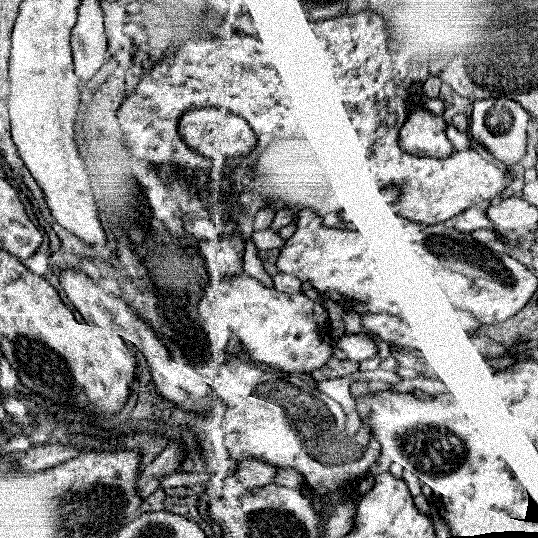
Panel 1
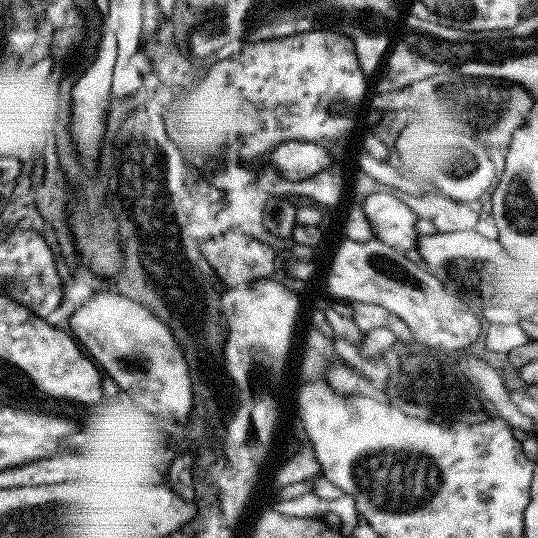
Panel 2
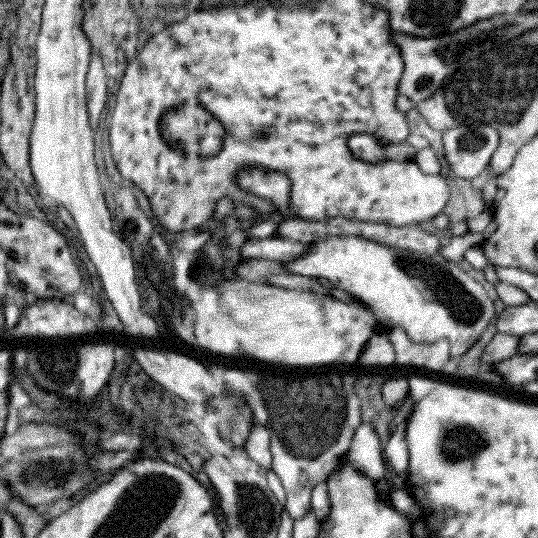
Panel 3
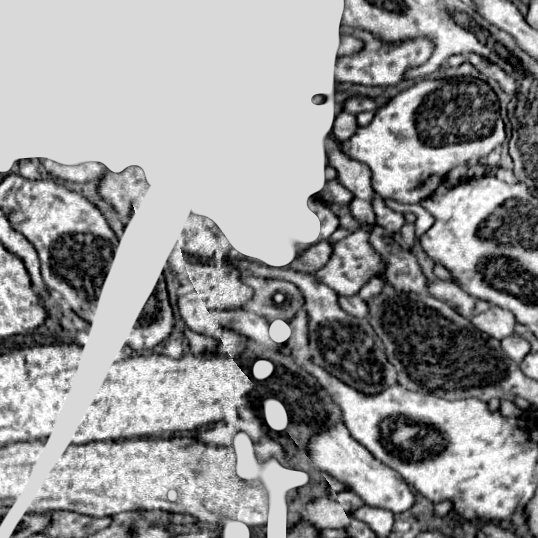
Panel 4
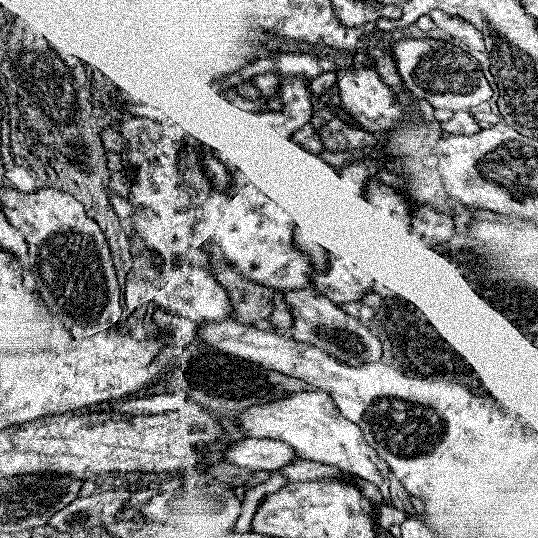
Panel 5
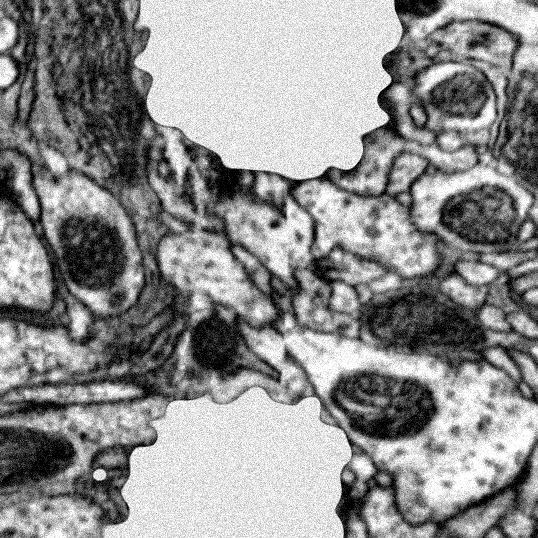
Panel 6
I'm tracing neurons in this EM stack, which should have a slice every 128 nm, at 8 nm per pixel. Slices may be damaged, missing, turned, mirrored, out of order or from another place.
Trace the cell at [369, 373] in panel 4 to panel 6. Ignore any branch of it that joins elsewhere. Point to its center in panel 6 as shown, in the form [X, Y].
[312, 299]

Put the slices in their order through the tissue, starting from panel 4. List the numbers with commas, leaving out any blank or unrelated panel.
4, 5, 6, 2, 1, 3

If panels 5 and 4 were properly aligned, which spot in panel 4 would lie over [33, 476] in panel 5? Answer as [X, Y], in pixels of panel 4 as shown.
[77, 494]

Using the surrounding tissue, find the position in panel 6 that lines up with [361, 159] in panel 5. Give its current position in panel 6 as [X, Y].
[326, 185]

